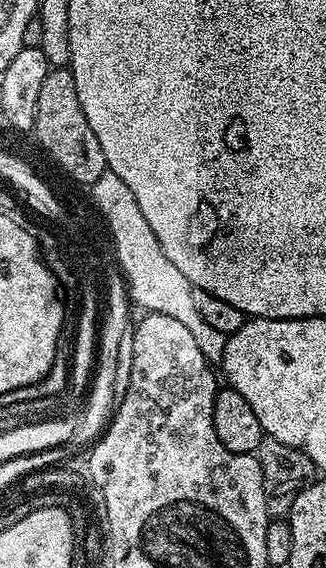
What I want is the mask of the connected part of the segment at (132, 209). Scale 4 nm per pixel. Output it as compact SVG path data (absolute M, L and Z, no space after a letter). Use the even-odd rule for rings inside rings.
M122 196L122 204L108 216L110 225L113 226L114 238L117 238L123 266L126 266L129 301L135 307L143 306L141 309L151 314L163 314L172 316L172 320L180 320L180 324L184 324L184 328L192 332L196 344L200 344L200 352L204 352L207 360L212 364L221 363L227 335L212 328L199 312L196 312L193 300L195 287L191 286L184 272L180 272L180 268L176 268L176 264L172 264L168 256L164 256L152 228L148 228L148 220L144 220L144 212L140 212L140 204L136 204L136 196ZM138 272L144 272L144 288L136 286L136 276L140 276Z

